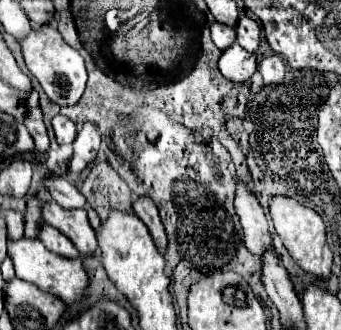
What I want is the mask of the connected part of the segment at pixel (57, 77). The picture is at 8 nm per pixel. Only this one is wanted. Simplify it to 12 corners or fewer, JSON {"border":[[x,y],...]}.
{"border":[[50,24],[22,44],[26,68],[60,106],[82,98],[84,58]]}

